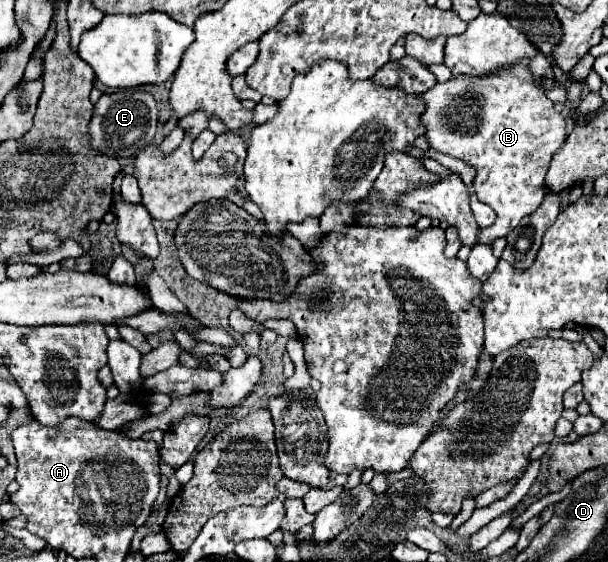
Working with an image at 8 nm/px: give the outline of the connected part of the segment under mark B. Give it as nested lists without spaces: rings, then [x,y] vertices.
[[[518,59],[514,65],[498,69],[498,73],[486,73],[486,77],[458,75],[446,83],[436,83],[426,93],[418,95],[426,103],[426,111],[420,115],[420,123],[426,129],[426,139],[432,149],[462,159],[474,167],[476,177],[472,187],[478,199],[490,205],[498,219],[492,227],[486,227],[478,235],[478,243],[490,243],[498,237],[506,237],[522,217],[536,211],[546,195],[546,171],[552,155],[566,143],[564,117],[554,111],[554,103],[544,95],[544,89],[536,87],[534,75],[528,67],[530,59]]]

